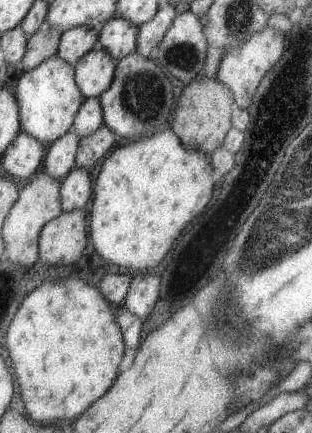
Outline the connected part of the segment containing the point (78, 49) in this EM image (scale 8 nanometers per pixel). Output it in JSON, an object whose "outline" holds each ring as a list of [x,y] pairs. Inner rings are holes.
{"outline":[[[78,26],[61,33],[58,55],[74,67],[79,59],[91,52],[99,40],[99,32],[88,26]]]}

